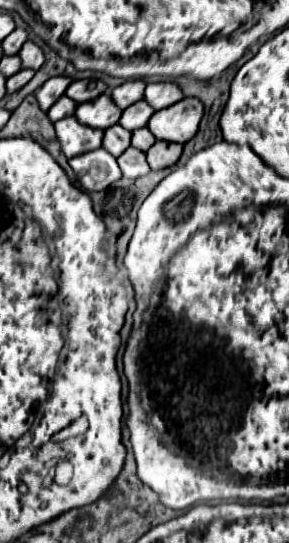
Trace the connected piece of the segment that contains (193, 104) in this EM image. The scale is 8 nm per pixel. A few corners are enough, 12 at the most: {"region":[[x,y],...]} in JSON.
{"region":[[182,98],[154,112],[156,140],[184,144],[198,132],[204,106]]}

